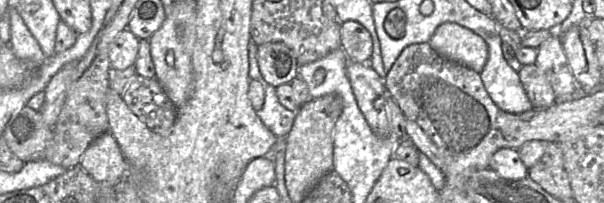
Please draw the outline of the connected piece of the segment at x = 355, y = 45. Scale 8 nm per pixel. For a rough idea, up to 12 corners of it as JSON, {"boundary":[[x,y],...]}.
{"boundary":[[356,21],[340,27],[341,48],[354,62],[372,56],[372,38]]}

